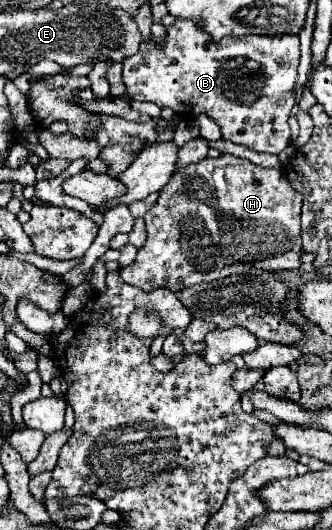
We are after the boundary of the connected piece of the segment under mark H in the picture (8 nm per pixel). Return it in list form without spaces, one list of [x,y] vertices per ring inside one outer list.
[[[221,154],[219,158],[203,158],[187,168],[175,170],[171,180],[159,192],[159,200],[145,212],[147,242],[139,248],[135,264],[121,270],[123,282],[151,292],[159,286],[167,286],[175,292],[195,286],[199,282],[213,282],[231,274],[255,272],[255,270],[291,270],[299,268],[301,236],[299,214],[301,194],[295,192],[287,176],[275,168],[261,168],[247,158],[233,154]]]

